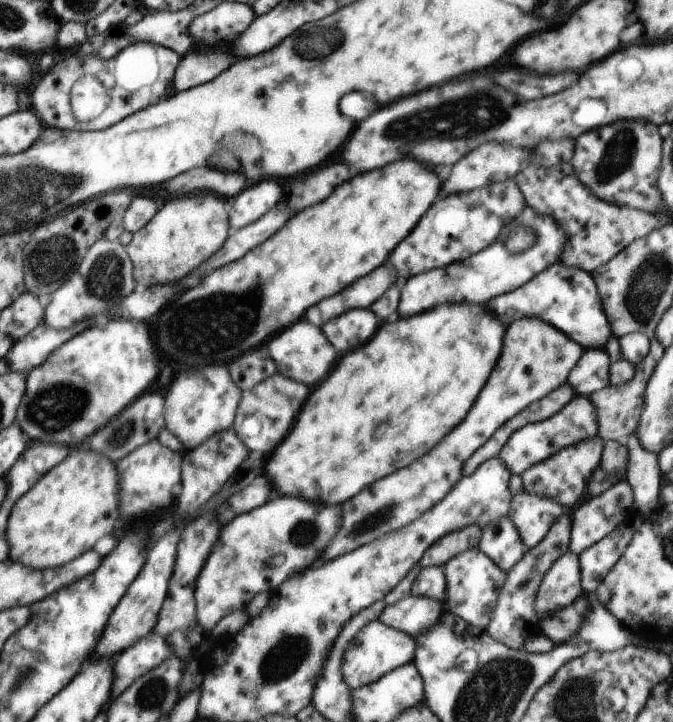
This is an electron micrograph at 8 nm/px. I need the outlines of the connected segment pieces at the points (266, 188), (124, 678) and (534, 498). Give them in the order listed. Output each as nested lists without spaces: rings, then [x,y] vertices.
[[[264,180],[254,186],[249,185],[233,199],[226,201],[226,212],[229,218],[229,234],[247,227],[264,216],[277,205],[282,198],[278,182]]]
[[[148,634],[146,638],[130,646],[130,650],[126,650],[126,654],[120,654],[116,660],[118,674],[116,674],[112,698],[118,699],[137,678],[149,673],[166,658],[173,656],[169,643],[164,642],[164,638],[160,638],[158,634]]]
[[[523,490],[513,496],[509,519],[519,532],[526,548],[533,549],[562,515],[562,506],[552,499]]]

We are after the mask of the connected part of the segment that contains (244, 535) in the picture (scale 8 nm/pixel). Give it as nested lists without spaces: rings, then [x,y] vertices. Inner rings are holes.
[[[272,498],[270,502],[265,502],[264,506],[260,506],[256,510],[236,516],[232,522],[228,522],[222,528],[218,542],[214,544],[206,564],[196,579],[194,594],[198,626],[202,626],[208,634],[208,630],[212,630],[225,616],[246,609],[257,594],[276,590],[292,574],[302,572],[308,566],[312,566],[316,560],[320,560],[318,554],[322,552],[322,548],[326,546],[328,540],[332,542],[340,525],[340,508],[338,506],[328,506],[322,512],[320,506],[314,506],[314,504],[310,504],[306,500],[298,500],[298,498]]]

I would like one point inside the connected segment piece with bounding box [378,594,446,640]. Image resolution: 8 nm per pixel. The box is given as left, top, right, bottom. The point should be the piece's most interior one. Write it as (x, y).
(414, 614)

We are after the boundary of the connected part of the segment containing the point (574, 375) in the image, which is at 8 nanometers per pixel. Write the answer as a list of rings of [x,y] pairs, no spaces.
[[[604,348],[585,349],[582,360],[568,373],[567,383],[575,394],[591,395],[609,384],[610,360]]]

